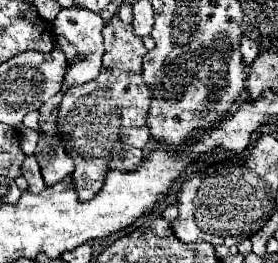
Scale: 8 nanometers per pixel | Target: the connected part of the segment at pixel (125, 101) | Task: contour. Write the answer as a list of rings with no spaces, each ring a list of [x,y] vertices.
[[[113,16],[105,28],[105,54],[101,74],[81,86],[69,88],[63,94],[59,106],[59,132],[65,140],[65,150],[75,160],[73,182],[81,200],[91,200],[105,180],[109,170],[107,162],[115,152],[125,148],[143,148],[149,140],[147,114],[151,106],[149,86],[143,82],[143,56],[147,48],[143,40],[133,32],[133,26],[123,22],[119,16]]]

